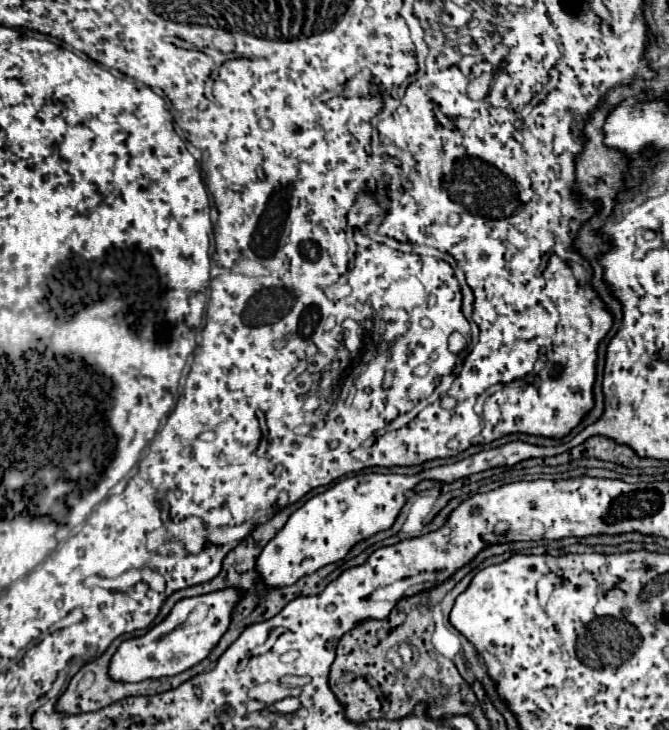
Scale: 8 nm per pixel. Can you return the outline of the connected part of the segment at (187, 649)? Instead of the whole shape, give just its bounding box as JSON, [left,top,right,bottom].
[109,587,245,683]

